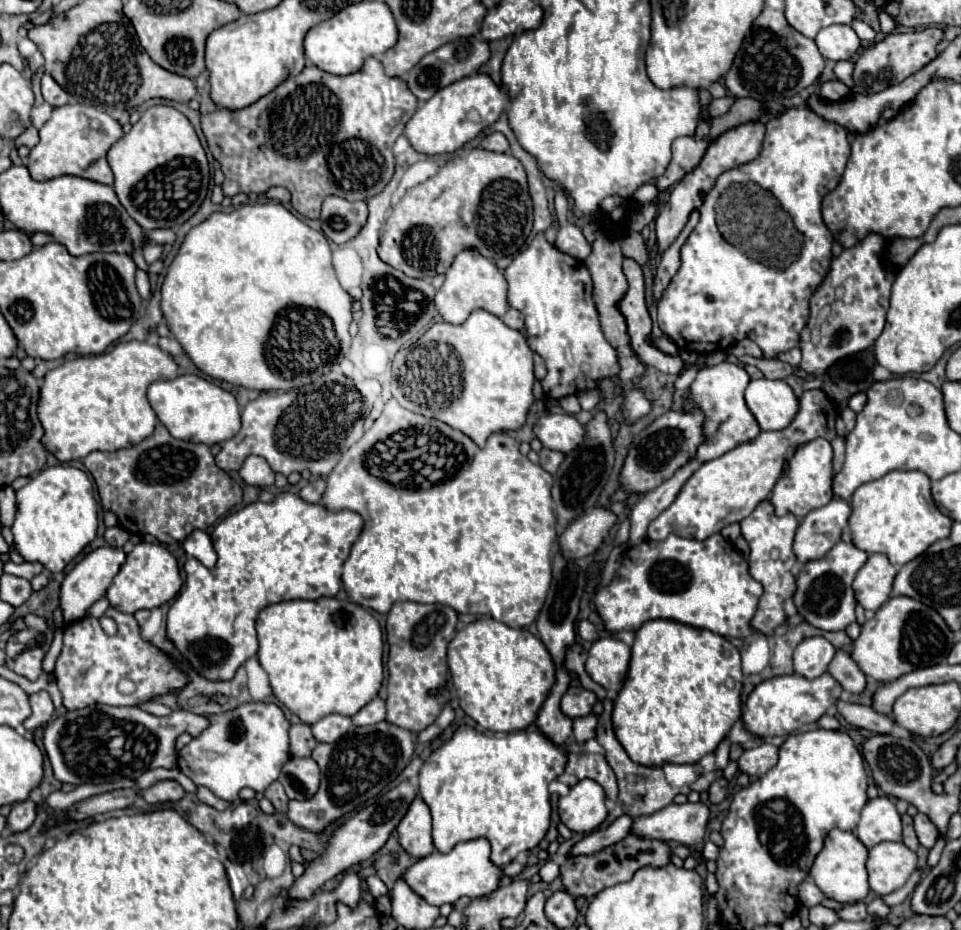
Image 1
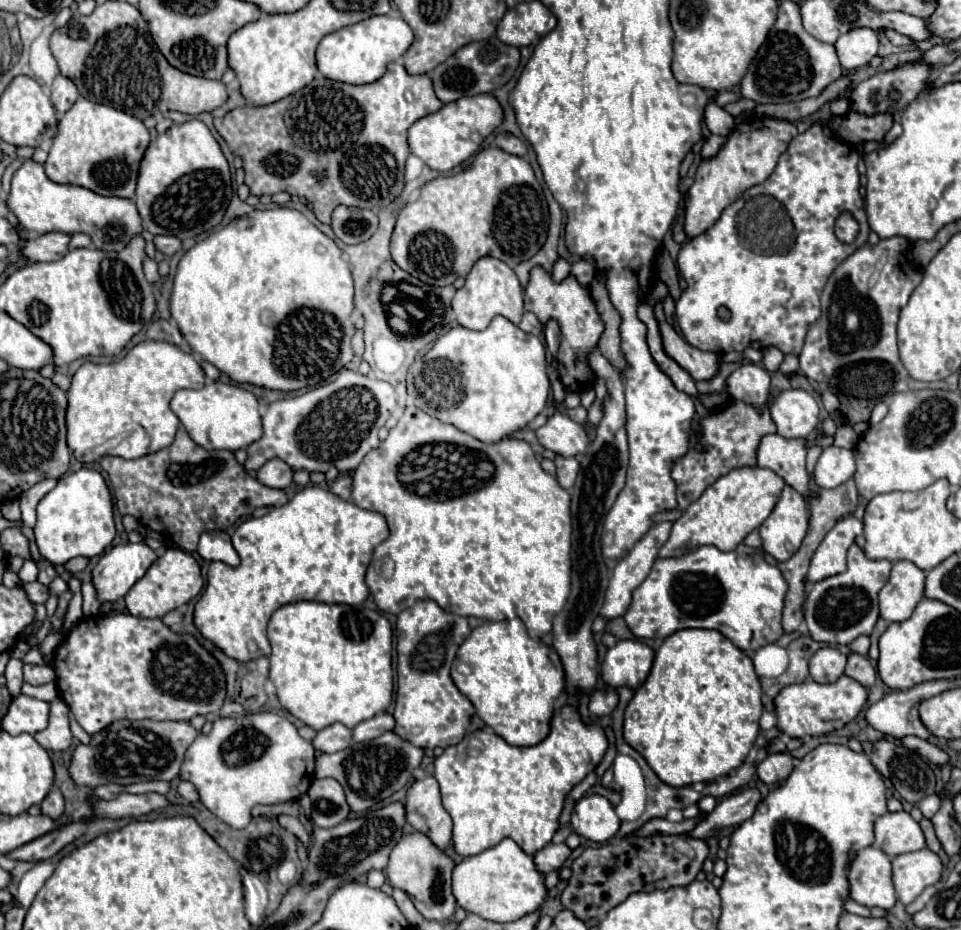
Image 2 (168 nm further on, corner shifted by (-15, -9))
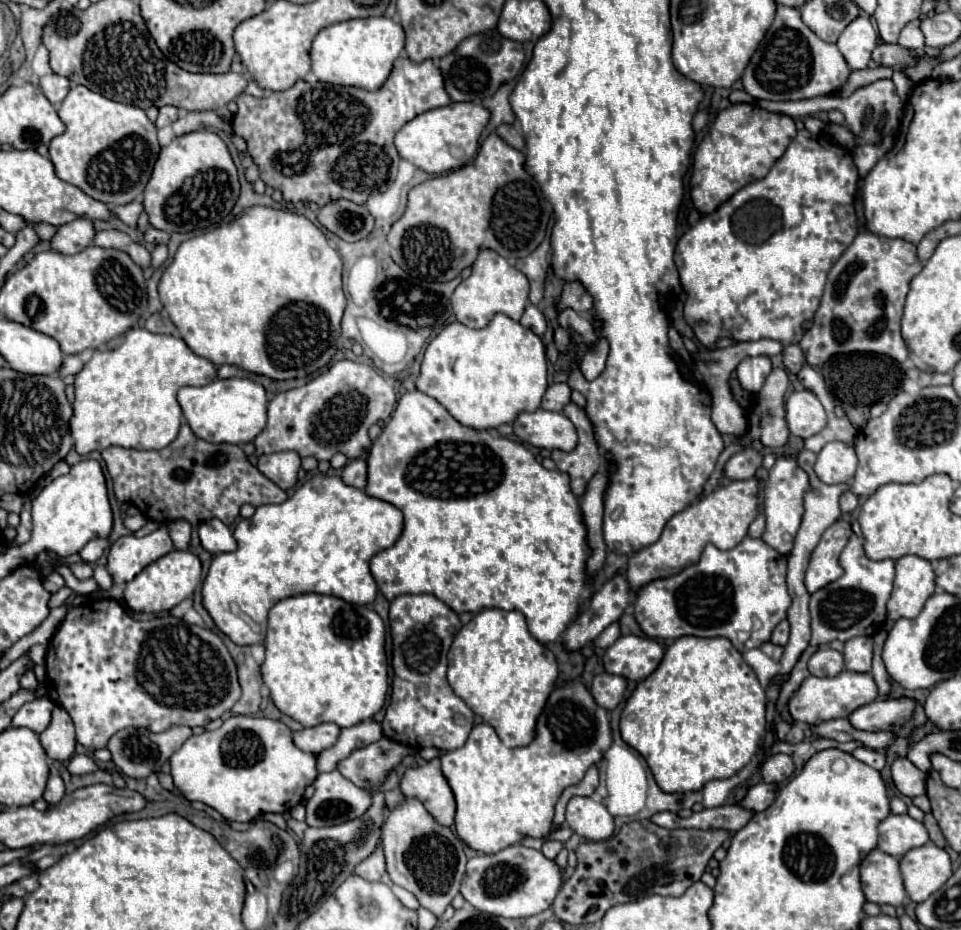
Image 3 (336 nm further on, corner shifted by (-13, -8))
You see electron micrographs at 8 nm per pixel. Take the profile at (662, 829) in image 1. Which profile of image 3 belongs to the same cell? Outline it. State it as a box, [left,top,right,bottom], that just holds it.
[738,782,778,812]

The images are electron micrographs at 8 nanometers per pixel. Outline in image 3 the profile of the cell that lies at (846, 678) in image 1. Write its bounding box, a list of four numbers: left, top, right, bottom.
[844,638,872,672]

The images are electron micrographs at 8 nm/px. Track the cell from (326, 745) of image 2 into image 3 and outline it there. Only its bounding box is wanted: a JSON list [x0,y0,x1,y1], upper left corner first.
[292,722,340,754]

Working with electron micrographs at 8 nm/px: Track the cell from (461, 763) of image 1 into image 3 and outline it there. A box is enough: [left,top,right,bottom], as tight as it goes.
[442,680,612,854]

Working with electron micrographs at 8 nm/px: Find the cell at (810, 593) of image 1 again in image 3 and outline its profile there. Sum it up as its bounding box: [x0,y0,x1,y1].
[810,534,894,646]

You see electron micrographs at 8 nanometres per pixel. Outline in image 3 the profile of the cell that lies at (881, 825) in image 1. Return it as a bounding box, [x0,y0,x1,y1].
[878,814,928,856]

